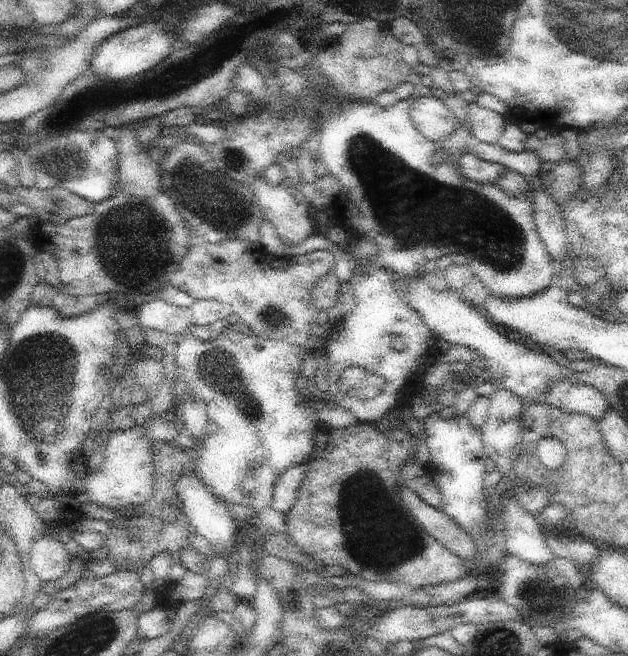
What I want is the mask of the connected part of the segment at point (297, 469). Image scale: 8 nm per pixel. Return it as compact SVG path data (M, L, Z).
M296 463L289 466L278 478L274 487L274 498L272 506L282 514L287 515L296 502L297 494L305 477L305 468L307 464Z

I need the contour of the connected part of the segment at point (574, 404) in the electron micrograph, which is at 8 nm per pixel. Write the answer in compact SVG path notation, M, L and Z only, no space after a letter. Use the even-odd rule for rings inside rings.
M558 381L547 392L545 401L550 406L567 413L587 414L598 422L610 407L606 397L597 388L586 383Z

